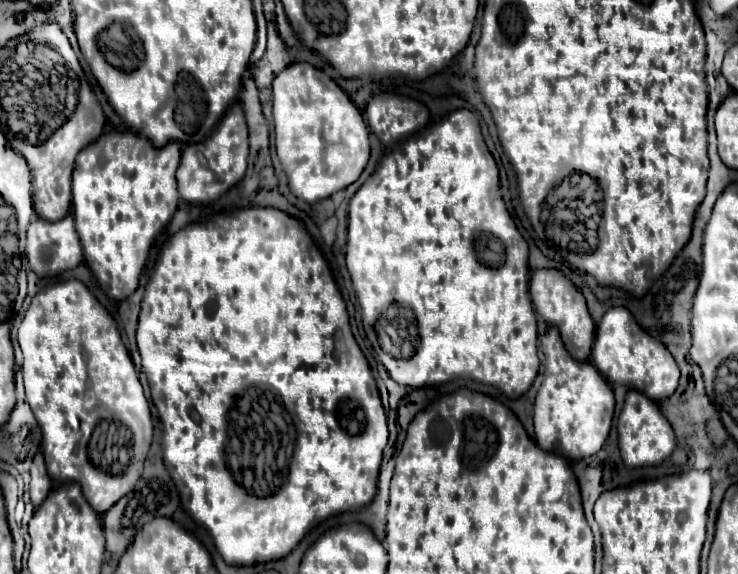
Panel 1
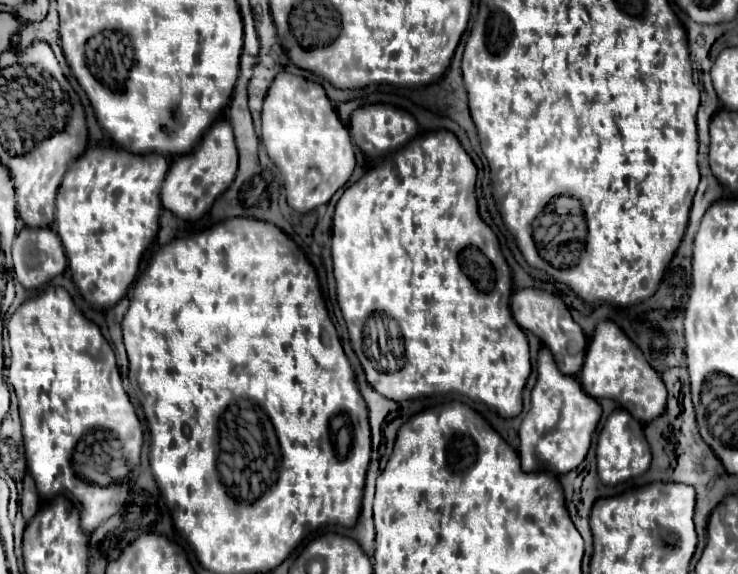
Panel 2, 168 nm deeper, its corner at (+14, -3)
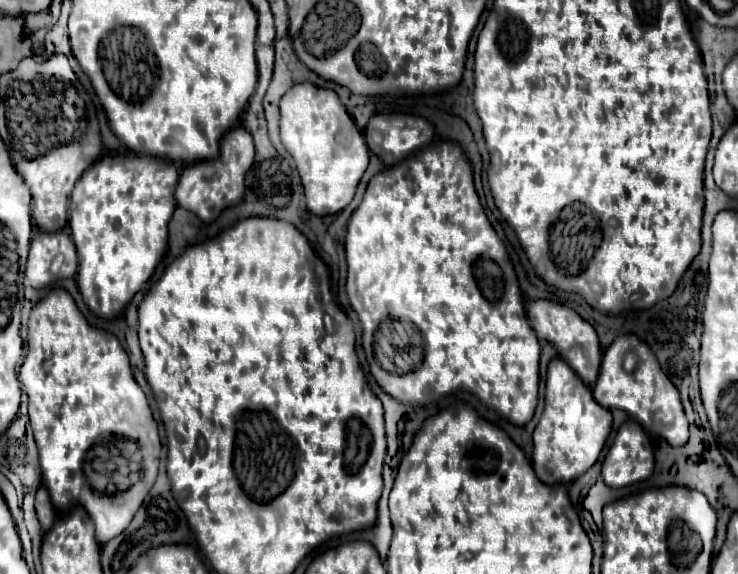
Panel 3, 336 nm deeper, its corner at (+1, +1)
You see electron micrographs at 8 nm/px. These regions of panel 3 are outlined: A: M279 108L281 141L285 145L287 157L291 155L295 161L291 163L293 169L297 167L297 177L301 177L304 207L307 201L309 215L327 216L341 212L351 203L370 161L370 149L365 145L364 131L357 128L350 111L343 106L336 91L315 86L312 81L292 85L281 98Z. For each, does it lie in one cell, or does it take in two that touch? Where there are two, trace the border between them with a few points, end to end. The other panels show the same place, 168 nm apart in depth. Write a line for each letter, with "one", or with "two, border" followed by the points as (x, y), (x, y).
A: one

